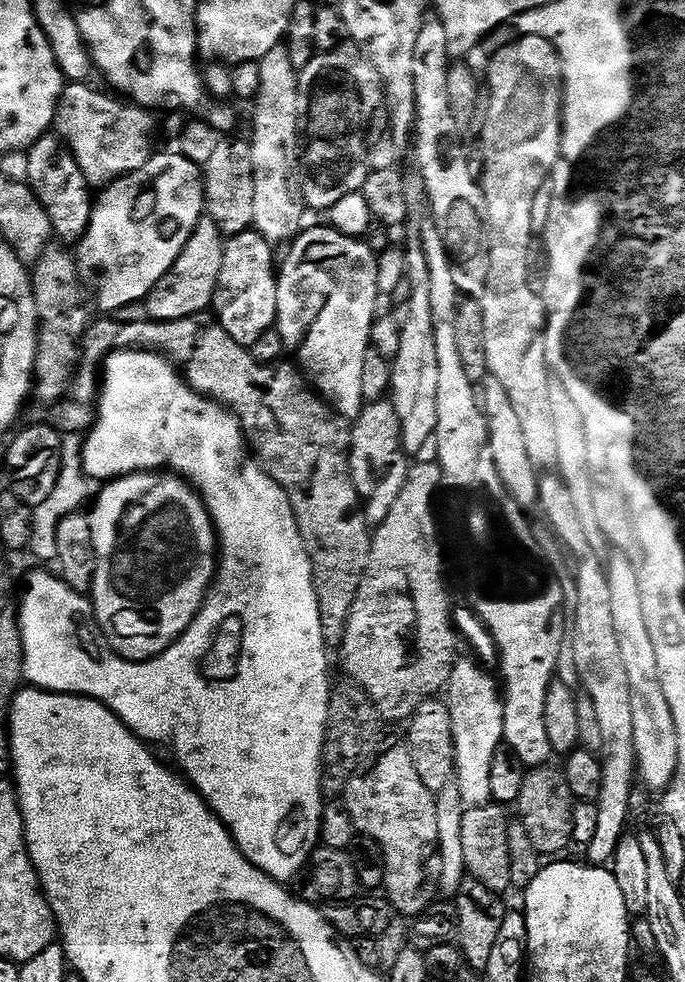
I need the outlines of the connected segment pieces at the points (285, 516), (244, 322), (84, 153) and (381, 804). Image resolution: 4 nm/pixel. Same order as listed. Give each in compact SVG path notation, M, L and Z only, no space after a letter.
M122 348L111 352L102 365L102 383L98 388L96 422L87 433L84 442L84 473L93 481L107 482L122 476L131 476L134 472L157 470L171 470L175 475L184 477L189 484L193 485L204 497L204 505L208 507L208 512L212 516L212 525L216 527L218 537L216 578L194 622L166 651L155 656L153 660L126 660L112 649L112 645L105 638L104 631L96 621L96 613L92 611L91 599L85 593L75 592L67 582L60 579L59 575L52 573L51 576L48 572L32 572L24 584L24 597L21 598L20 609L18 609L24 647L24 680L31 687L42 688L45 692L67 692L70 696L87 696L89 700L99 700L122 723L128 725L129 730L141 740L151 742L153 745L169 744L176 751L176 760L181 768L179 771L199 792L200 797L208 803L208 807L215 812L218 819L228 827L241 854L259 872L265 872L270 879L277 882L295 881L303 872L308 855L321 843L320 816L324 813L326 795L324 796L323 790L320 789L320 776L322 777L322 765L326 755L324 740L330 735L328 706L332 699L332 688L330 683L328 684L330 649L325 644L322 634L322 618L312 563L302 534L298 530L298 522L290 506L290 498L284 493L284 488L278 486L278 482L274 482L274 478L268 476L259 460L250 451L240 419L233 412L228 411L224 405L209 400L207 396L202 396L192 389L167 356L151 350Z
M255 230L233 236L224 245L222 274L218 274L212 308L215 319L224 327L226 334L246 349L251 349L252 344L266 331L272 330L276 322L278 260L272 257L272 248L273 241Z
M72 82L65 87L64 93L61 94L60 100L56 104L54 132L74 154L89 185L107 186L116 180L121 180L123 176L142 170L142 166L146 166L148 159L154 155L152 143L156 140L156 132L158 136L158 124L152 121L153 113L149 109L125 102L115 95L112 97L107 96L104 92L95 92L91 88L92 86L88 82Z
M403 743L396 744L393 748L386 748L375 757L377 760L373 764L371 761L363 771L346 781L345 788L348 789L342 793L342 799L350 810L350 816L354 818L357 833L374 838L378 846L382 846L382 854L386 854L383 891L388 901L399 915L415 918L425 912L431 904L437 903L440 892L442 854L438 842L436 798L433 792L426 790L426 782L422 782L422 777L418 775L418 766L414 766L412 751Z

